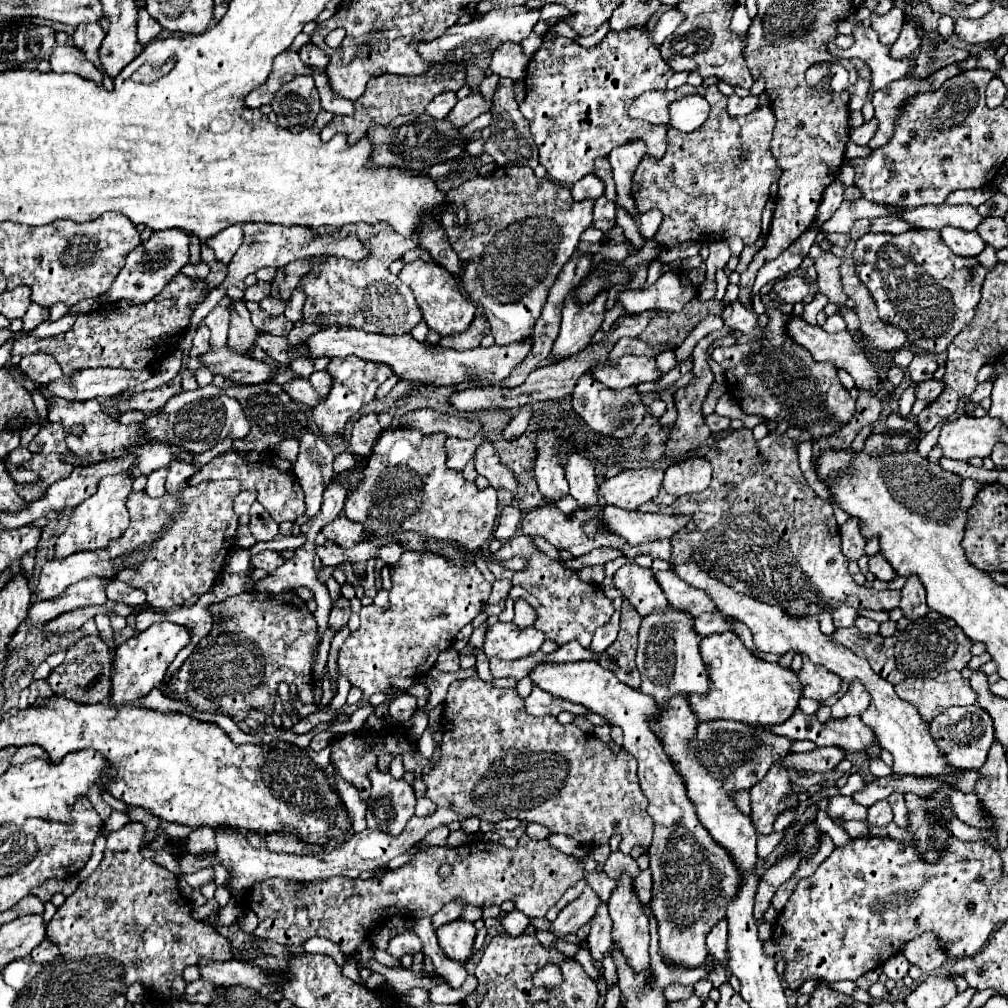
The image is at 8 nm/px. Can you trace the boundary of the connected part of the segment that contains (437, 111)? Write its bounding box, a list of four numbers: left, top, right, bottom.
[426,92,456,120]

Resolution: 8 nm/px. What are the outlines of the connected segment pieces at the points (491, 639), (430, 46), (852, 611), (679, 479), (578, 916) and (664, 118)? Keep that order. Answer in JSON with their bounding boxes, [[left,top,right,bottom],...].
[[484,622,544,660],[418,6,540,76],[834,606,858,628],[664,458,710,496],[552,884,600,936],[630,86,686,124]]

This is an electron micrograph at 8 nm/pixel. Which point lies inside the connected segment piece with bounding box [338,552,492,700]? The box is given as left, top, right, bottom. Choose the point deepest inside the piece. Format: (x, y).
(431, 599)

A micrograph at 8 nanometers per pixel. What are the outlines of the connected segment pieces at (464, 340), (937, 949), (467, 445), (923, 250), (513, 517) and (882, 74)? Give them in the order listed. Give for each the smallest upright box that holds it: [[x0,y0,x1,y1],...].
[[440,318,486,352],[902,932,946,972],[446,432,486,470],[854,230,986,354],[494,506,522,540],[827,16,910,90]]

